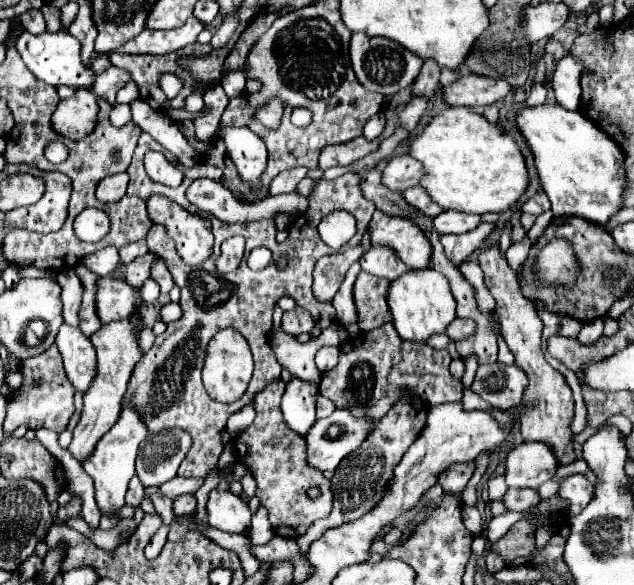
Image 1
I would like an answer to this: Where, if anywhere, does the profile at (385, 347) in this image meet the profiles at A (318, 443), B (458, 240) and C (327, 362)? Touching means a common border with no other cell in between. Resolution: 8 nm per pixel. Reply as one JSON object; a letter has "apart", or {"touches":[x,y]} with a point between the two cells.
{"A":{"touches":[357,417]},"B":"apart","C":{"touches":[337,362]}}

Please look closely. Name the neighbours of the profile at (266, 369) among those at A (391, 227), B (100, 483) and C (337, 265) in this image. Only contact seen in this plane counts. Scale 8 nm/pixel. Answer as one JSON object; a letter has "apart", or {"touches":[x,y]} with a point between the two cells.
{"A":{"touches":[371,217]},"B":{"touches":[138,414]},"C":{"touches":[312,278]}}

